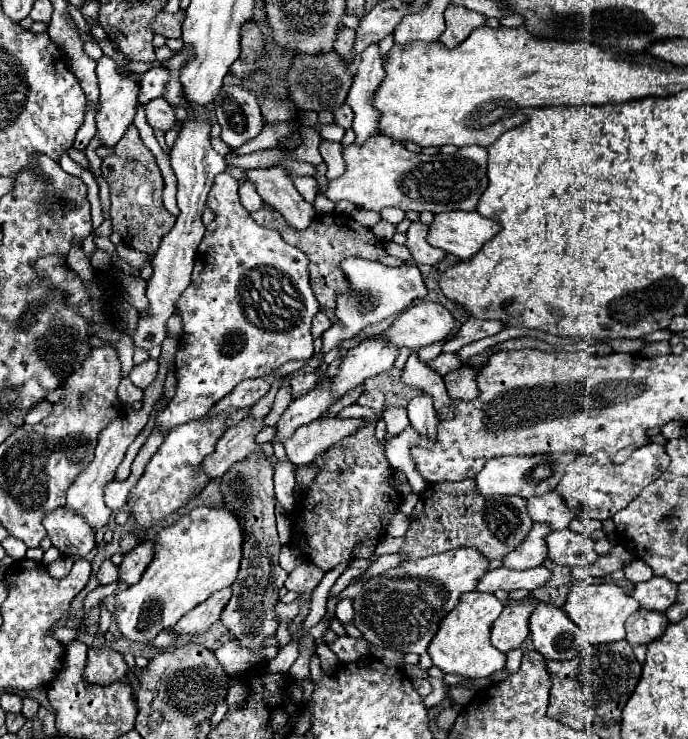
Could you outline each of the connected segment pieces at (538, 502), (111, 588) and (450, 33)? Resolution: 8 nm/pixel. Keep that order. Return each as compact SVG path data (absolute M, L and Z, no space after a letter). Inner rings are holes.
M556 491L536 495L528 499L528 513L532 521L548 523L554 531L568 527L568 523L574 519L574 513L566 507L562 497L558 497Z
M114 581L114 583L110 583L110 585L100 585L100 587L96 587L92 593L88 593L88 597L86 597L86 605L84 605L84 615L86 615L86 611L90 609L90 607L94 607L94 605L98 605L102 599L106 599L108 595L112 595L114 591L118 589L118 581Z
M448 5L448 9L444 11L444 19L446 19L446 31L440 35L440 41L446 47L456 47L476 27L482 27L486 23L486 19L480 13L474 13L460 5Z

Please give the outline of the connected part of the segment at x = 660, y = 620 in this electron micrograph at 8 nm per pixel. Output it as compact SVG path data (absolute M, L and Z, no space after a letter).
M638 609L638 613L630 615L630 621L626 621L626 641L632 647L638 645L648 645L662 637L666 631L666 617L660 611L650 611L650 609Z

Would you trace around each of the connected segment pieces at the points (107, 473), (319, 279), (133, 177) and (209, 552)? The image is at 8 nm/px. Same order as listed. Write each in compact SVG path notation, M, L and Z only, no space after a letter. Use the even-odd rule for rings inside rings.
M144 403L140 411L134 411L134 409L126 409L122 411L120 417L116 417L114 421L110 421L108 427L104 427L100 433L98 433L98 445L96 445L96 457L94 461L88 465L88 469L78 475L78 479L70 485L68 489L68 499L66 499L66 509L82 515L86 519L86 523L92 527L92 529L100 529L108 523L112 511L104 505L104 499L102 499L102 489L106 483L110 483L114 479L114 473L116 473L116 467L120 465L120 461L124 459L124 453L128 449L128 445L138 437L138 433L142 431L142 427L148 423L148 417L152 413L154 405L148 405Z
M260 209L256 213L252 213L252 217L266 225L272 227L276 231L280 231L282 239L294 247L298 247L310 261L310 283L312 283L312 291L320 303L320 307L328 307L328 309L336 309L336 297L338 293L348 293L350 285L346 281L346 275L340 269L340 263L346 257L362 257L362 259L370 259L370 261L378 261L380 257L386 257L386 249L384 249L384 241L378 239L368 227L360 225L358 221L354 221L350 215L338 215L338 213L330 213L330 215L320 215L316 217L308 229L304 231L296 231L290 229L286 225L286 221L282 219L282 215L278 215L276 211L268 213L268 209Z
M134 123L114 147L114 155L102 161L100 169L110 185L112 231L116 231L122 237L122 243L126 243L128 247L152 257L158 249L160 239L174 227L176 217L170 215L162 203L164 181L160 167L150 149L142 143Z
M196 507L156 537L156 555L136 585L116 593L118 631L138 643L150 643L162 629L174 627L212 593L230 587L242 559L242 525L228 509Z

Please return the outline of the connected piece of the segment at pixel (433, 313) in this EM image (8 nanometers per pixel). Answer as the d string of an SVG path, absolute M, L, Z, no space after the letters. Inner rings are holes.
M422 301L406 309L390 329L380 337L386 337L398 347L408 347L418 353L422 347L446 339L454 329L454 315L440 303Z

